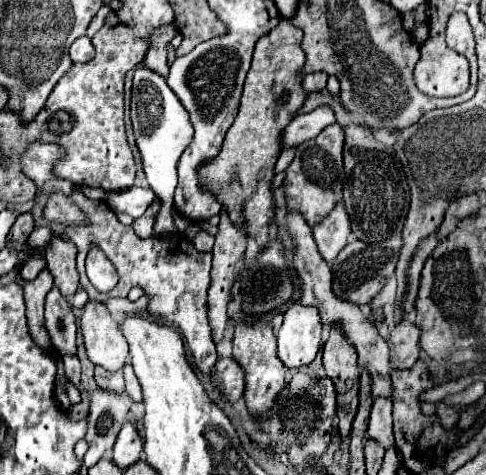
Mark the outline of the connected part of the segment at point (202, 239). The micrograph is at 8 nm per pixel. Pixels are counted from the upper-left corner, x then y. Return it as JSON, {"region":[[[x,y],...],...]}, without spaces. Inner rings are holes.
{"region":[[[202,232],[202,234],[198,234],[196,238],[194,238],[194,248],[198,250],[198,252],[210,252],[212,250],[212,236],[208,234],[208,232]]]}

